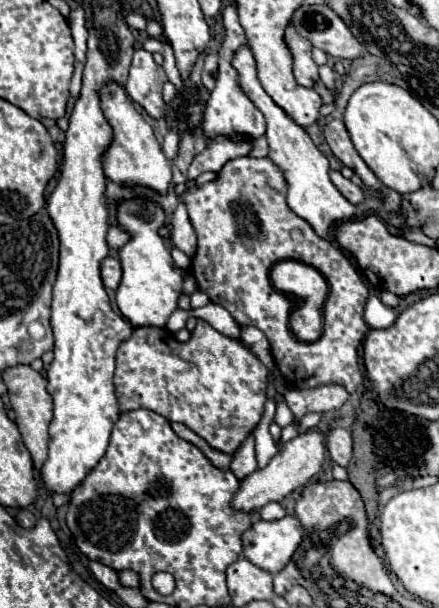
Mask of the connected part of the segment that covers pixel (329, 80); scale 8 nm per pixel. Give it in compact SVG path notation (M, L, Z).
M321 65L321 67L319 67L319 75L321 75L321 81L323 81L323 85L325 85L329 91L332 91L333 96L336 98L337 90L335 86L335 71L331 69L329 65Z

